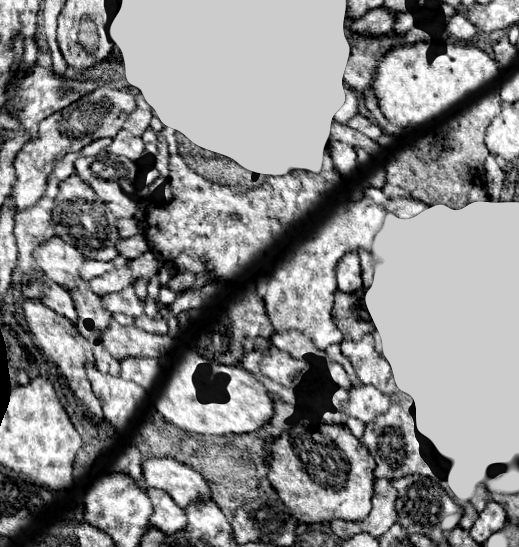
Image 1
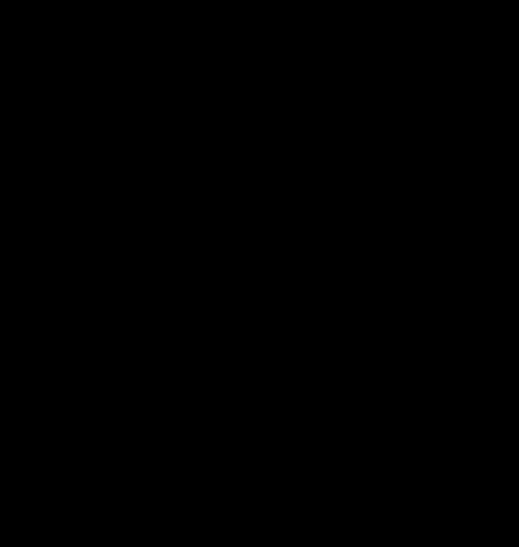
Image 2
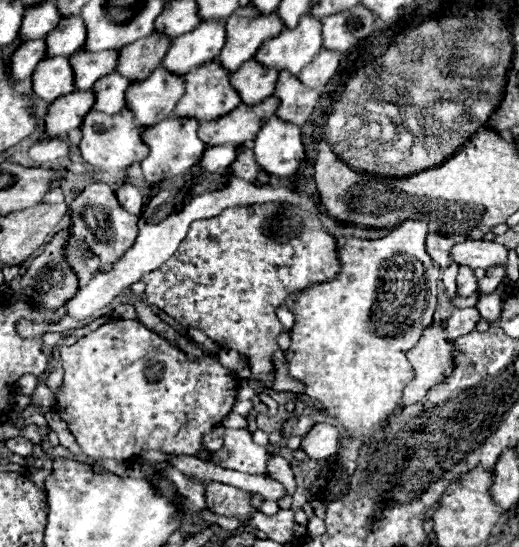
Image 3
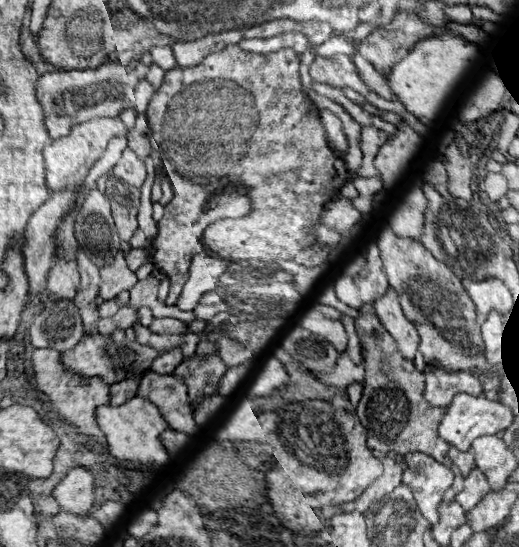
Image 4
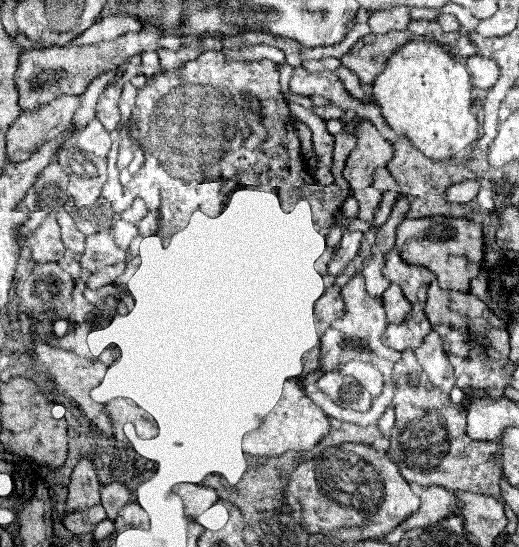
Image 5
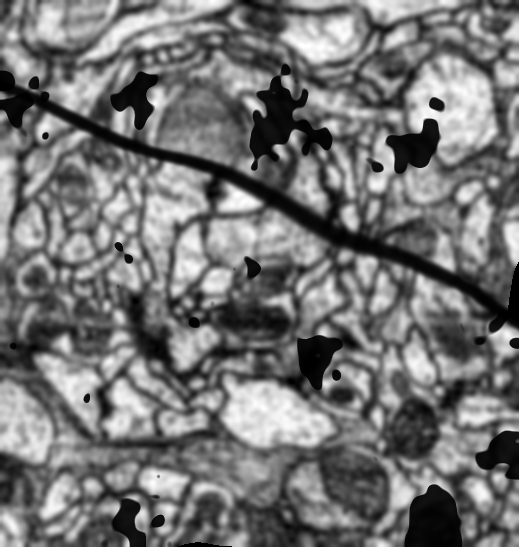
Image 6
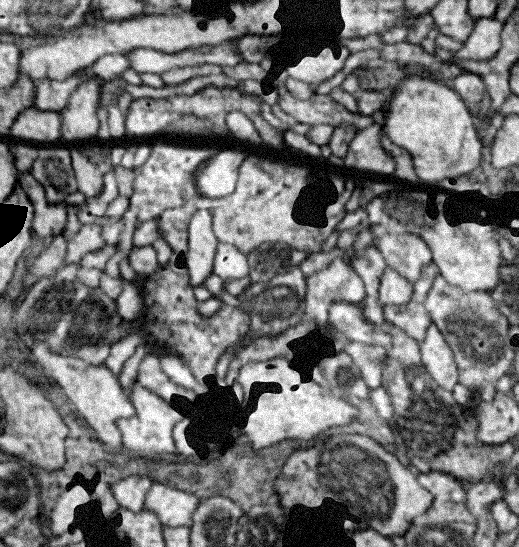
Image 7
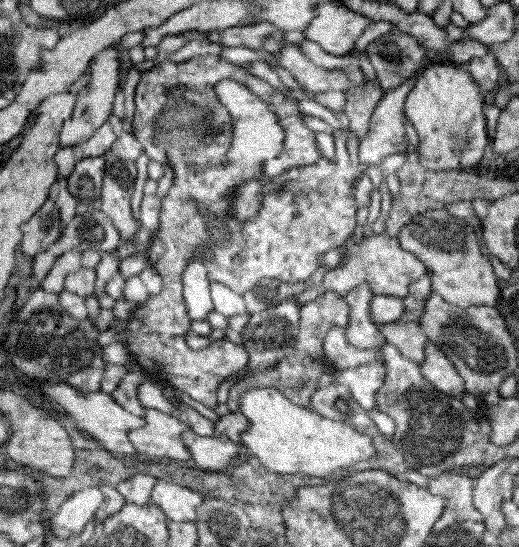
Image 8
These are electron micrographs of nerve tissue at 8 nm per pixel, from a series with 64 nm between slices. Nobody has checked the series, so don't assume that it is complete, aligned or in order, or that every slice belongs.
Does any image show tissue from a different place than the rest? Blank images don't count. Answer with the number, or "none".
3

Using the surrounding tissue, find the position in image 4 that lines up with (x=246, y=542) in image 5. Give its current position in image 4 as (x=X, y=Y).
(x=206, y=535)

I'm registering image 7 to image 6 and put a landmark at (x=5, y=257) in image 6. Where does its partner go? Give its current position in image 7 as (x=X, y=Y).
(x=23, y=246)

